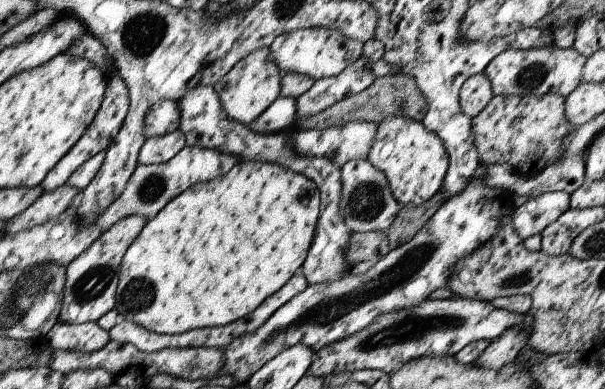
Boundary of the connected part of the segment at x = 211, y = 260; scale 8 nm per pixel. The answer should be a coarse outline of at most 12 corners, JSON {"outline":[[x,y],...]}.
{"outline":[[239,161],[149,219],[114,308],[226,326],[300,271],[313,180]]}

